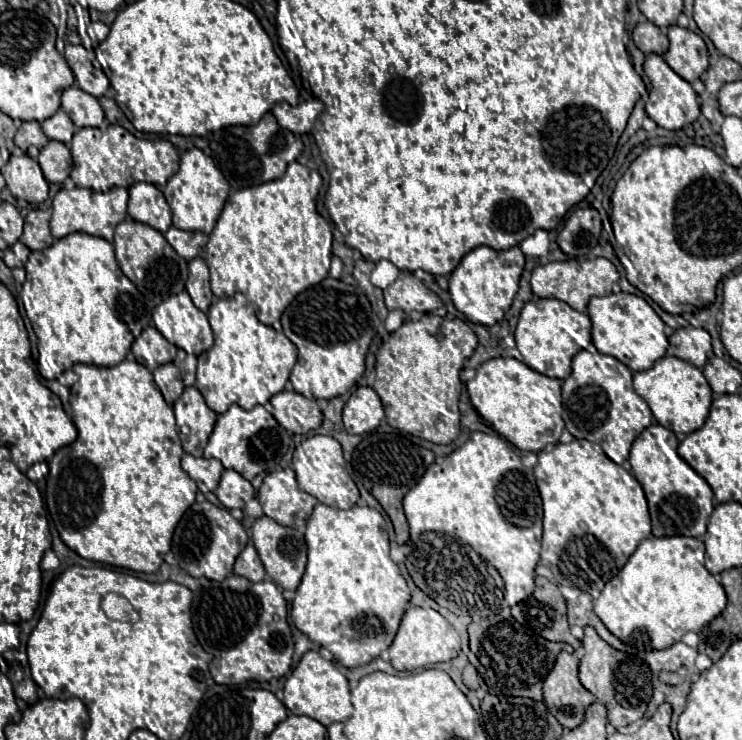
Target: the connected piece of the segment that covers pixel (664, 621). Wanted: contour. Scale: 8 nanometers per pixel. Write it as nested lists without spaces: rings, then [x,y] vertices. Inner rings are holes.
[[[652,536],[652,538],[644,540],[644,542],[636,548],[636,552],[630,556],[630,560],[626,562],[626,566],[622,568],[622,572],[620,572],[616,578],[612,578],[612,580],[604,586],[604,590],[600,592],[598,600],[594,600],[594,614],[596,614],[596,616],[604,622],[604,626],[606,626],[616,638],[620,638],[624,644],[636,646],[638,650],[646,650],[646,652],[650,652],[650,650],[666,650],[666,648],[670,648],[674,642],[680,642],[686,632],[696,632],[696,634],[702,632],[704,626],[708,626],[708,624],[710,624],[716,616],[720,616],[722,610],[726,608],[724,588],[722,588],[722,584],[716,582],[716,578],[706,570],[704,562],[705,547],[701,540],[686,536],[672,536],[672,538],[654,538],[654,536]]]

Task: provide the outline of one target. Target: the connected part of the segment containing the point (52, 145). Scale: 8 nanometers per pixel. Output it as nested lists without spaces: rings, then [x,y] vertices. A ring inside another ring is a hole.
[[[50,140],[38,156],[38,164],[44,172],[44,178],[54,184],[62,184],[72,170],[72,156],[66,144]]]

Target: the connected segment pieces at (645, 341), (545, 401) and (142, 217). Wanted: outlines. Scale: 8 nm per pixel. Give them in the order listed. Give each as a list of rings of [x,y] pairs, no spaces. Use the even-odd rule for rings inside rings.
[[[610,294],[602,298],[594,296],[588,304],[588,316],[592,320],[592,342],[600,354],[618,358],[634,372],[648,370],[660,358],[664,358],[668,348],[668,338],[664,332],[666,324],[644,298],[634,294]]]
[[[492,358],[476,370],[476,378],[466,388],[478,414],[516,448],[542,452],[560,442],[564,430],[560,380],[544,376],[516,358]]]
[[[136,182],[128,188],[128,214],[142,224],[156,228],[158,232],[166,232],[172,226],[172,212],[164,200],[164,194],[148,182]]]

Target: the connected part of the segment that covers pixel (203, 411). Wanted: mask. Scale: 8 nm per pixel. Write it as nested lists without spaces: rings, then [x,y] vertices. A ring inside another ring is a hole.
[[[194,386],[186,388],[180,400],[176,400],[174,412],[184,452],[192,456],[202,456],[202,450],[216,424],[216,412],[206,406],[202,394]],[[184,426],[190,430],[190,434],[182,434]]]

